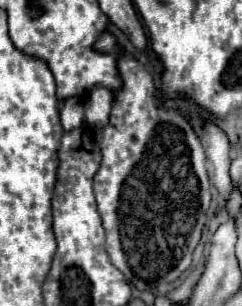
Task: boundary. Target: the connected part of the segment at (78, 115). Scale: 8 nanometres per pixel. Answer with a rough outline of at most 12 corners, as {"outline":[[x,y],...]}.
{"outline":[[78,98],[60,106],[60,122],[65,131],[84,123],[84,108]]}

